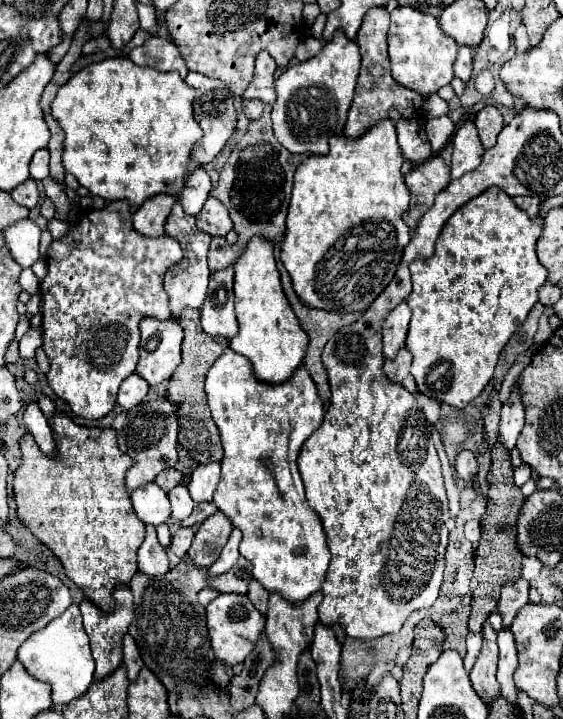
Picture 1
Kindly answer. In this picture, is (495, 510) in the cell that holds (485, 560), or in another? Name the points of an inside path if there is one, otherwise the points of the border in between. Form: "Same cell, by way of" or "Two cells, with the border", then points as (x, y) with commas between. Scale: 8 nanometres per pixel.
Same cell, by way of (507, 547)

